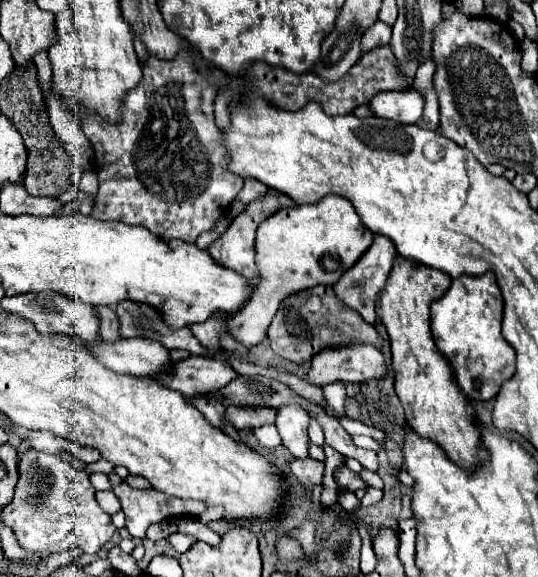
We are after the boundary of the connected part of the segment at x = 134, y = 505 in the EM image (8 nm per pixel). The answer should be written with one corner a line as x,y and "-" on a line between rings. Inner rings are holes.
119,483
115,487
115,495
123,505
123,513
127,519
125,527
131,537
137,539
145,539
145,531
149,525
183,515
199,517
207,509
207,505
201,501
177,499
157,489
133,489
127,483

